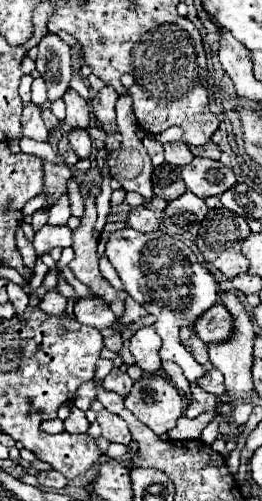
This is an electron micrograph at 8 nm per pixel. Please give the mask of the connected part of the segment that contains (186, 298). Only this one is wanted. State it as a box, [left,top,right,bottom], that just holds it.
[106,228,220,384]

